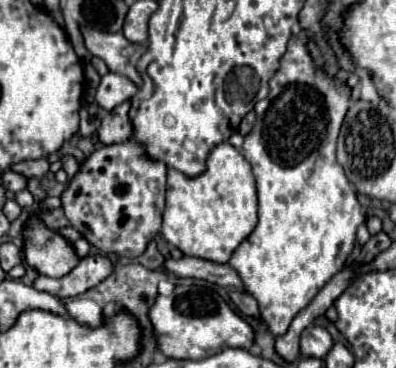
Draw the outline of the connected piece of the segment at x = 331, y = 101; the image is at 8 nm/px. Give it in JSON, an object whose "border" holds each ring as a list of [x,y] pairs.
{"border":[[[301,36],[291,38],[287,52],[281,58],[281,68],[271,78],[269,96],[255,106],[257,124],[253,132],[245,136],[243,144],[243,156],[251,164],[253,176],[257,180],[259,224],[251,236],[239,244],[229,260],[229,266],[243,282],[243,292],[257,300],[261,318],[273,336],[285,334],[291,320],[315,298],[315,292],[319,292],[329,278],[337,274],[335,260],[339,256],[341,244],[355,236],[357,226],[365,222],[355,188],[341,170],[341,164],[335,160],[337,136],[349,106],[349,88],[331,88],[331,80],[325,76],[325,72],[313,68],[311,56]]]}

